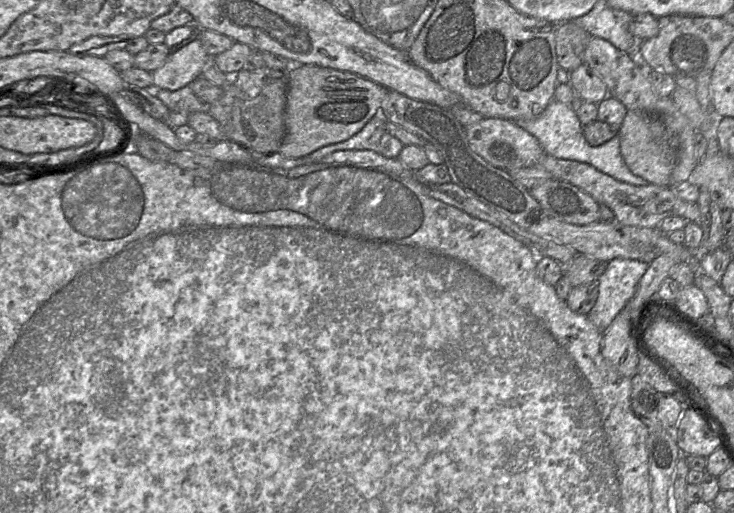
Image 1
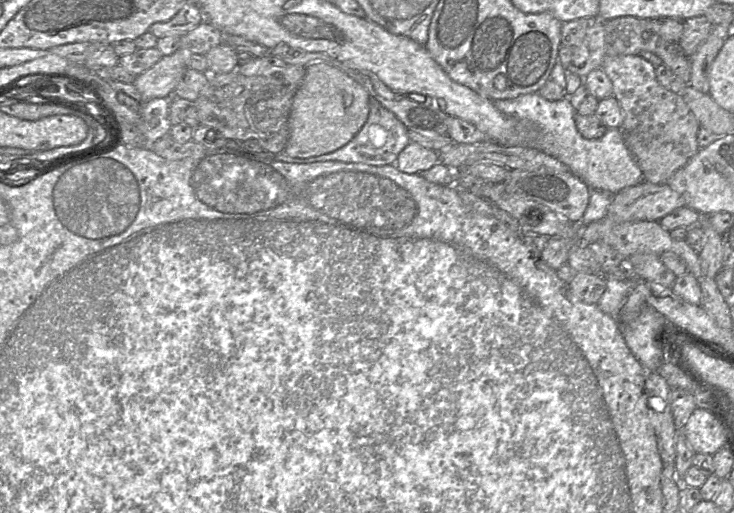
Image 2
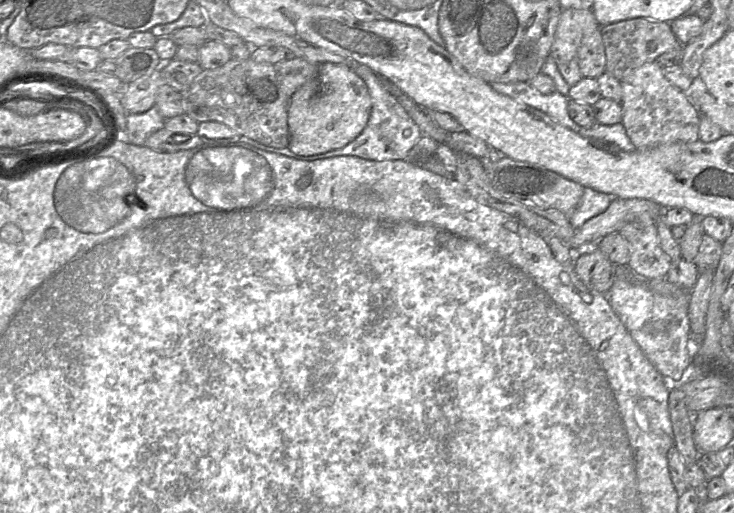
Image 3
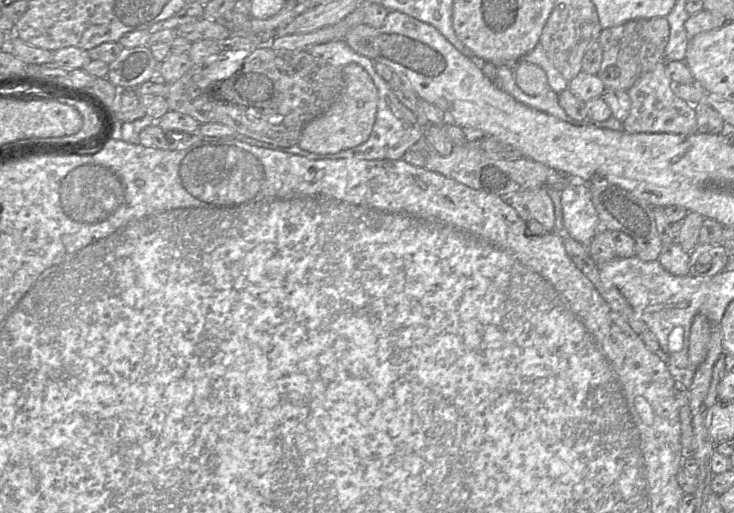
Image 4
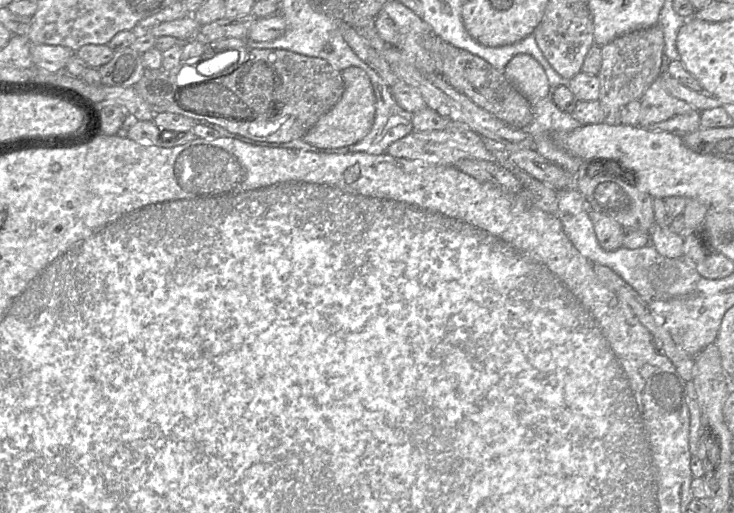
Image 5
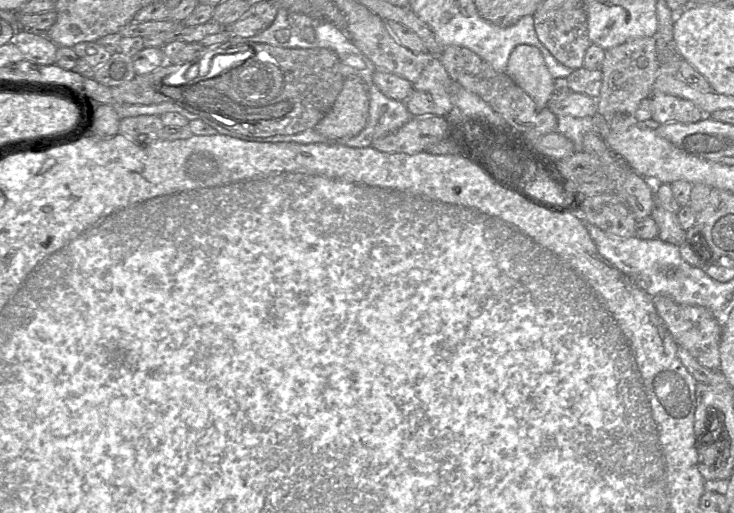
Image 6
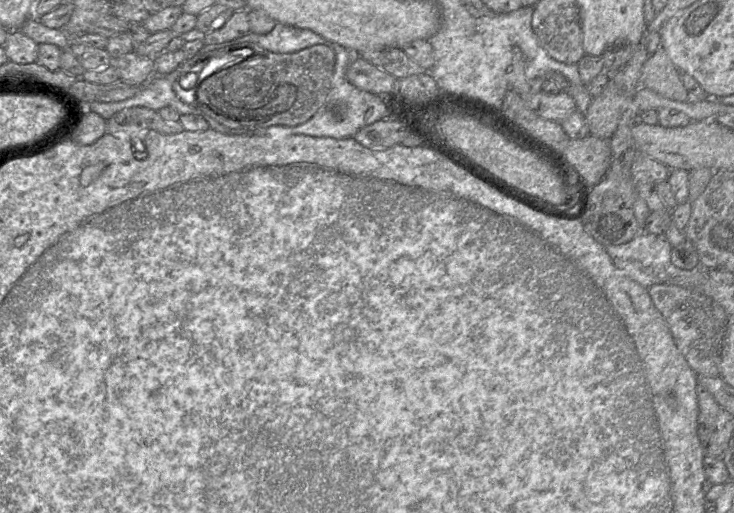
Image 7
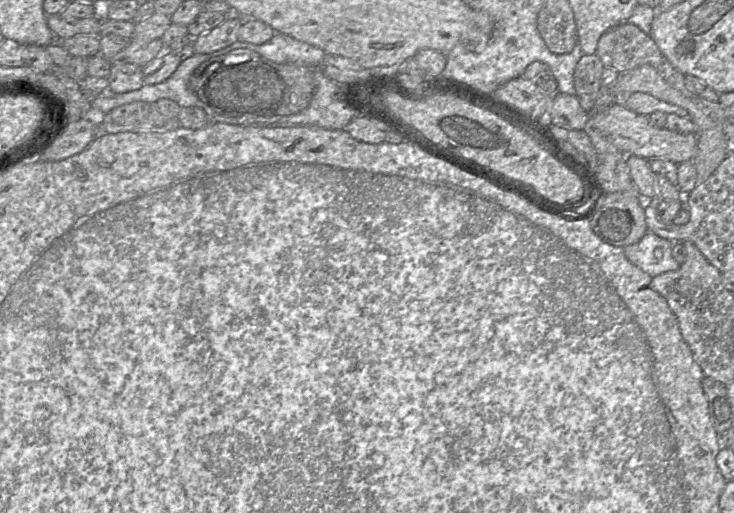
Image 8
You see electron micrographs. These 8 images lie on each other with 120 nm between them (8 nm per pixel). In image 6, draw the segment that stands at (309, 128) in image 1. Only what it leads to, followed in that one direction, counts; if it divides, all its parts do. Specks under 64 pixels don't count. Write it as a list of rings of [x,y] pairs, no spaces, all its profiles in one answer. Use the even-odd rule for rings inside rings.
[[[358,77],[344,80],[333,106],[314,128],[327,139],[349,138],[365,127],[369,113],[369,98]]]

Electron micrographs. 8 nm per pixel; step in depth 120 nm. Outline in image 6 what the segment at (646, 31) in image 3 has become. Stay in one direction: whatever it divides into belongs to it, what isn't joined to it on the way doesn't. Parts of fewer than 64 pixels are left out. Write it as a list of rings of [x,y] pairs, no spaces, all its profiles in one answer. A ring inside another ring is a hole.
[[[655,37],[630,39],[605,50],[601,72],[602,84],[597,99],[597,112],[605,119],[611,131],[624,132],[637,124],[635,112],[640,102],[650,98],[653,92],[659,72]]]

